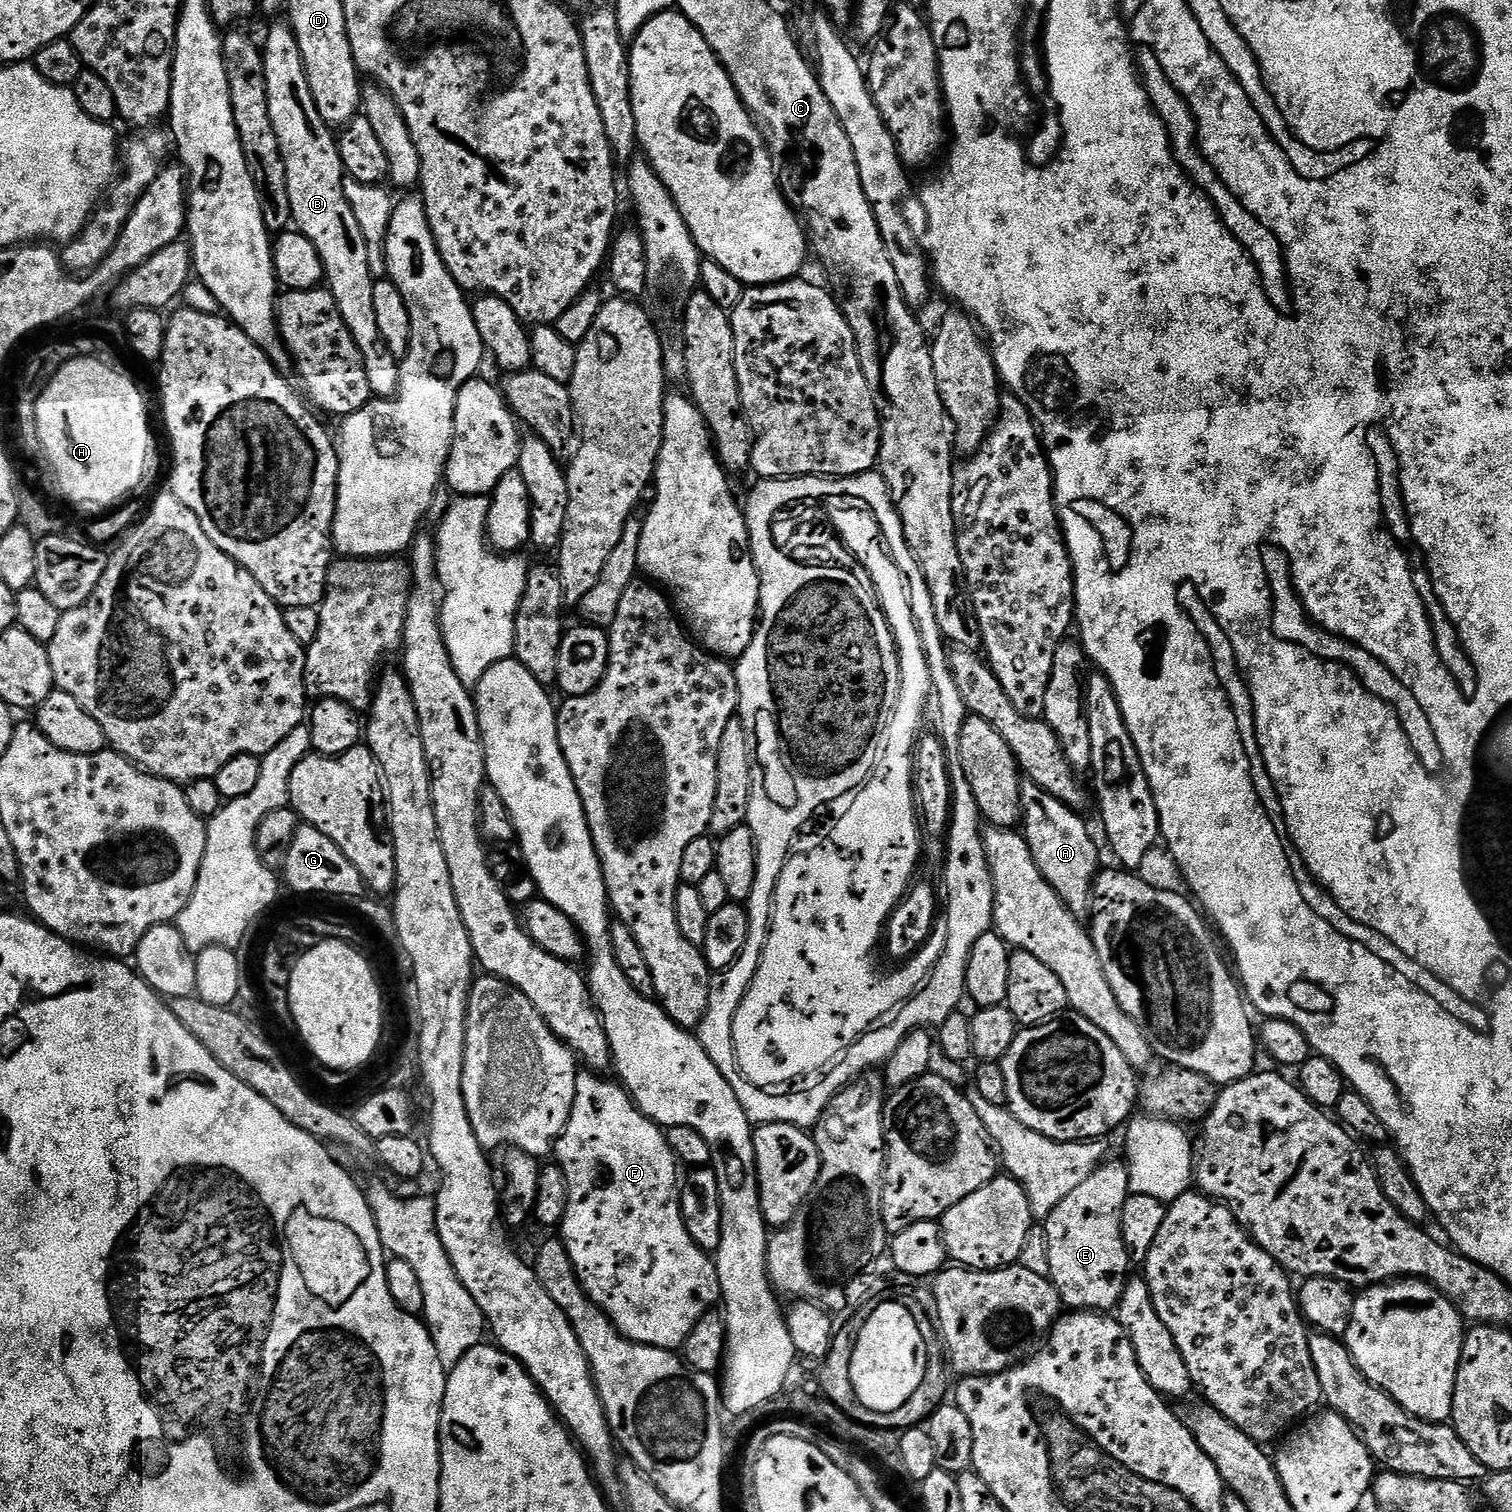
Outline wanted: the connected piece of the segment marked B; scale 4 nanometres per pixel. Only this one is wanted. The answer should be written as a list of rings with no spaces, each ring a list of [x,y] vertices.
[[[287,22],[276,24],[262,40],[264,69],[266,70],[266,98],[269,100],[270,121],[273,122],[274,133],[277,134],[278,146],[286,166],[286,184],[289,186],[291,223],[318,250],[318,258],[324,267],[324,280],[331,292],[334,302],[338,302],[338,314],[342,314],[342,322],[346,322],[346,330],[354,338],[358,350],[362,354],[362,362],[366,366],[366,379],[370,382],[373,397],[387,398],[396,395],[396,387],[400,385],[400,361],[390,354],[386,342],[382,342],[382,334],[378,331],[378,318],[374,315],[374,281],[370,274],[370,250],[366,250],[366,238],[362,238],[362,226],[358,226],[358,218],[354,218],[354,210],[350,210],[350,202],[346,202],[344,189],[344,167],[338,154],[337,137],[333,129],[318,114],[318,106],[314,106],[314,94],[310,94],[310,82],[306,78],[306,70],[302,62],[302,54],[298,50],[296,36],[292,26]]]

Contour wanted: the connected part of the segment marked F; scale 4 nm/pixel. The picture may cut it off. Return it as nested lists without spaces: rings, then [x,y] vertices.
[[[584,1070],[576,1077],[576,1093],[574,1094],[574,1106],[570,1110],[570,1118],[562,1130],[562,1134],[554,1145],[554,1160],[560,1165],[564,1177],[568,1183],[568,1206],[566,1209],[566,1221],[572,1232],[584,1231],[584,1236],[563,1237],[564,1245],[568,1250],[568,1257],[576,1271],[576,1277],[580,1280],[584,1293],[590,1297],[602,1311],[612,1319],[612,1325],[634,1344],[645,1344],[655,1348],[667,1348],[669,1350],[683,1349],[686,1338],[694,1330],[694,1326],[706,1313],[713,1311],[721,1303],[720,1279],[716,1269],[716,1261],[707,1252],[690,1238],[690,1230],[686,1230],[686,1222],[680,1213],[680,1185],[681,1177],[676,1177],[678,1161],[676,1155],[670,1150],[665,1129],[653,1122],[649,1116],[637,1108],[636,1103],[628,1095],[627,1088],[615,1079],[603,1080],[603,1075],[592,1070]]]

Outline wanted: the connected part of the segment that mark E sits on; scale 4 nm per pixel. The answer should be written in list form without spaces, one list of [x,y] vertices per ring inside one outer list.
[[[1110,1160],[1102,1163],[1080,1186],[1062,1198],[1042,1224],[1050,1254],[1048,1279],[1056,1287],[1061,1305],[1068,1310],[1111,1313],[1120,1303],[1125,1277],[1129,1275],[1130,1261],[1122,1238],[1122,1206],[1126,1206],[1130,1195],[1128,1166],[1127,1163]]]

